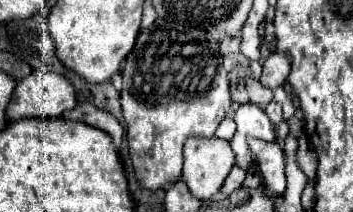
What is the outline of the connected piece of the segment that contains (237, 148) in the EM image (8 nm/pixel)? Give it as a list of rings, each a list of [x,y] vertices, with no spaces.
[[[243,103],[233,111],[233,121],[237,123],[237,131],[233,135],[231,149],[235,151],[235,163],[243,169],[249,169],[253,165],[253,153],[247,147],[249,137],[257,137],[263,141],[273,141],[275,139],[275,129],[271,131],[271,121],[253,103]]]

